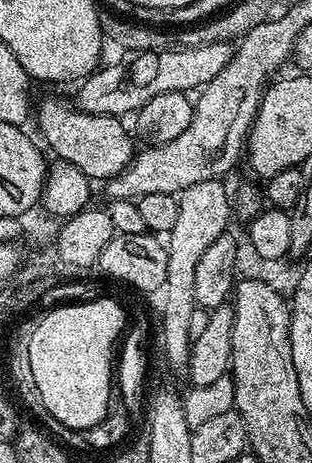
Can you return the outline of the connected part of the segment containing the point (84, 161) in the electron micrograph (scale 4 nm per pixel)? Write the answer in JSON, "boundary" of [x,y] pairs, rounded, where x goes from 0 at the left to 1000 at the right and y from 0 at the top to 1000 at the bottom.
{"boundary":[[[147,212],[138,216],[135,222],[125,225],[119,222],[115,229],[115,263],[122,255],[122,281],[128,287],[135,287],[135,298],[131,305],[144,309],[141,305],[151,307],[154,313],[160,313],[160,324],[167,330],[173,330],[170,339],[176,343],[196,346],[202,350],[228,350],[231,354],[244,354],[244,363],[256,363],[256,371],[269,371],[272,376],[282,378],[292,389],[314,389],[314,384],[327,384],[324,389],[349,389],[359,384],[375,384],[381,376],[391,374],[394,367],[401,367],[407,354],[420,350],[429,341],[429,335],[436,330],[436,313],[429,315],[433,300],[423,296],[417,300],[417,289],[410,283],[404,283],[404,272],[388,253],[369,251],[362,246],[285,246],[282,242],[269,242],[266,238],[240,233],[234,227],[224,229],[212,220],[196,220],[192,214],[186,212]]]}

